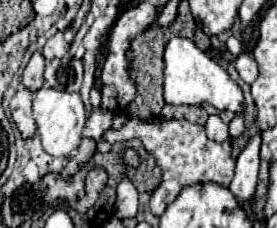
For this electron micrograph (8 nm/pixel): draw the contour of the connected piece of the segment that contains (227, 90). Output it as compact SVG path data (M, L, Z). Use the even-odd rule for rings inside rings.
M172 37L164 47L164 101L170 105L202 105L210 103L220 111L242 115L244 95L226 69L210 59L190 39Z

